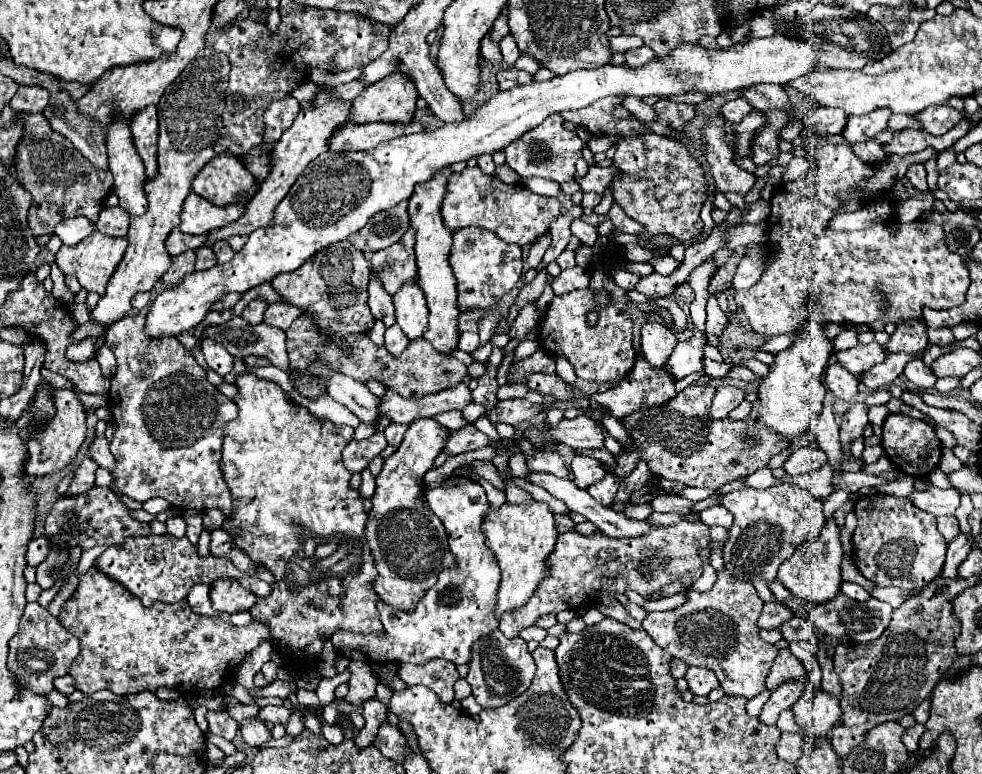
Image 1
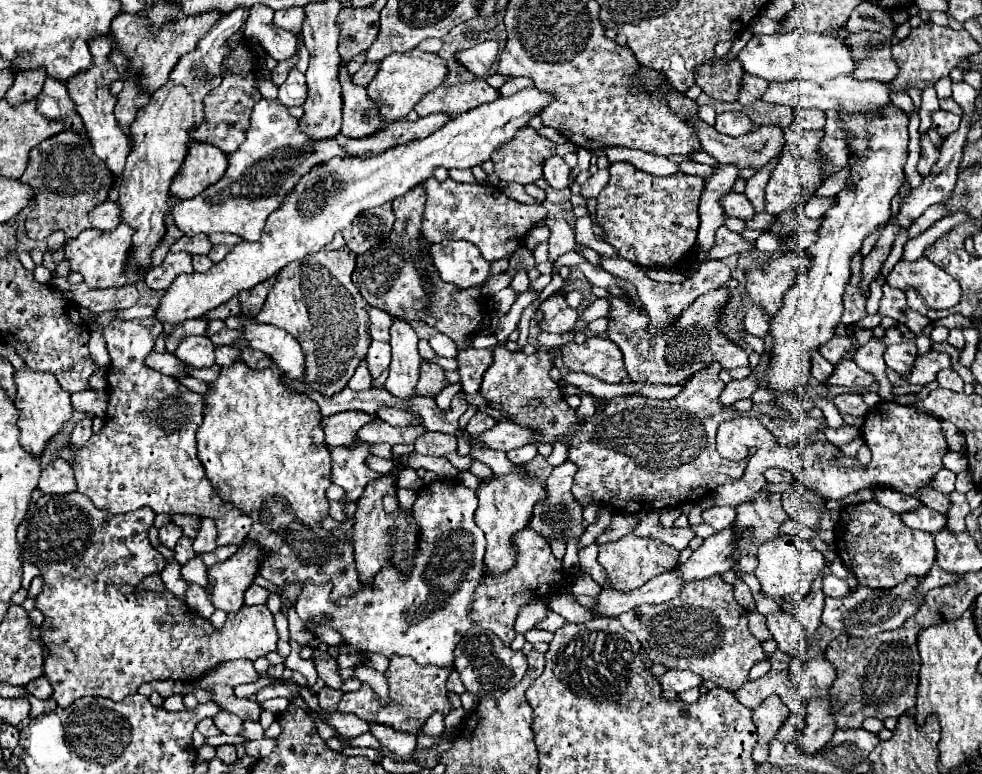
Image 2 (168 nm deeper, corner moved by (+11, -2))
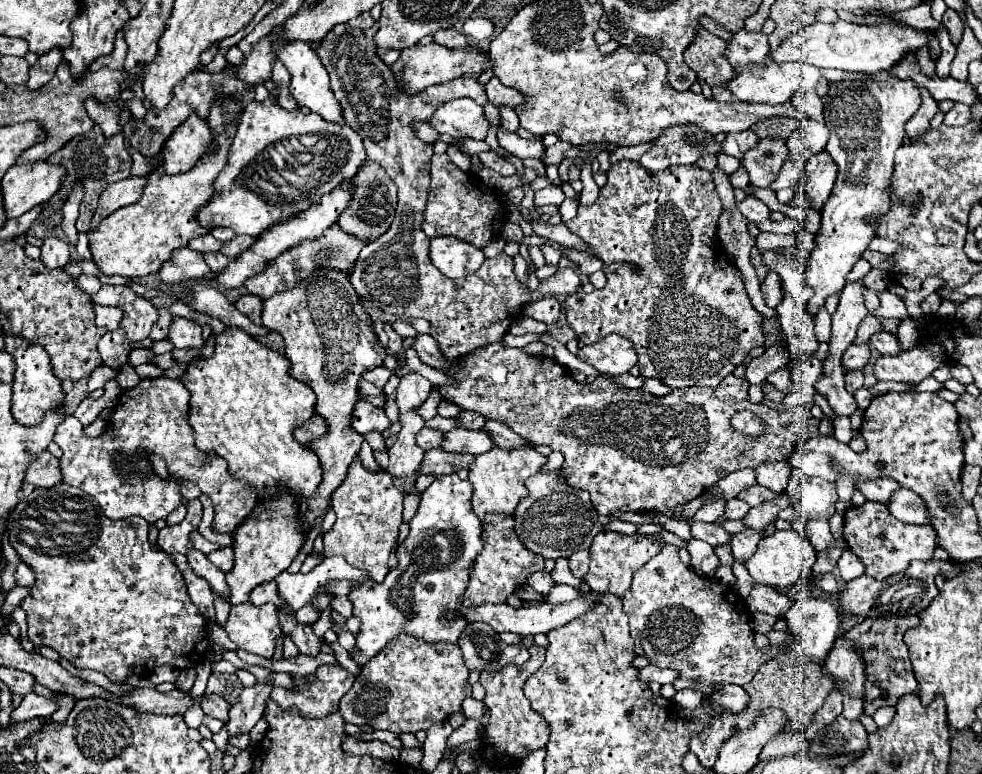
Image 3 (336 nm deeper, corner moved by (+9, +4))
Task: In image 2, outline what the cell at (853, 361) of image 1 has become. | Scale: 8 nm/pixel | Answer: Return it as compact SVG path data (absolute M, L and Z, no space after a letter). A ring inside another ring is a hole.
M834 334L834 338L832 338L828 344L824 344L824 348L820 348L820 354L822 354L828 362L832 362L832 364L840 364L840 362L844 360L844 356L846 356L852 348L854 348L854 344L852 344L852 340L850 340L848 336L838 336L838 334Z

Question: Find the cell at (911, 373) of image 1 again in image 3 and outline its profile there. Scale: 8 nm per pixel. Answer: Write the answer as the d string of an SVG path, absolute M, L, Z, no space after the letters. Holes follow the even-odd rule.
M876 332L870 336L870 342L872 346L880 352L880 354L898 354L900 352L900 346L896 342L896 338L892 334L886 334L886 332Z

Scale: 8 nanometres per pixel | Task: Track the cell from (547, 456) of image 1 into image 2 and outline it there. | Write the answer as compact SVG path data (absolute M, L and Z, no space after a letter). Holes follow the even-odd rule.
M528 444L528 446L524 446L524 448L510 450L506 456L508 456L512 462L516 462L516 464L528 464L528 462L532 462L534 456L536 456L536 446Z

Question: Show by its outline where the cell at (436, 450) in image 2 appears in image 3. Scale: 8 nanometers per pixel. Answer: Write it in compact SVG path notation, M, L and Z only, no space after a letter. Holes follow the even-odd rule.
M422 428L422 430L416 434L416 444L418 444L422 450L440 448L440 444L442 444L442 432L432 430L432 428Z

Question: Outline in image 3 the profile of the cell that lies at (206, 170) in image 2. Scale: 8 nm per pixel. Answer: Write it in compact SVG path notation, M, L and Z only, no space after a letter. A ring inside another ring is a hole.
M190 114L186 122L182 122L172 136L164 142L162 150L162 166L166 174L178 174L190 170L212 144L212 130L204 118L198 114Z

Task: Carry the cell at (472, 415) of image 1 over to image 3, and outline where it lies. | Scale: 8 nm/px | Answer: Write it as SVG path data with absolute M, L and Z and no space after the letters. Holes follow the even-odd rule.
M358 400L356 406L354 406L350 424L356 432L366 434L366 432L372 432L372 430L384 432L390 426L390 420L388 420L388 416L384 414L382 408L376 408L366 400Z

